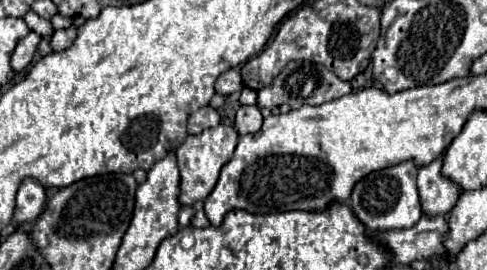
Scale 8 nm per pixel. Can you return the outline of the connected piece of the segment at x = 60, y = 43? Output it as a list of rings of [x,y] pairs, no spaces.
[[[71,25],[69,29],[55,31],[55,33],[53,33],[53,39],[51,39],[51,47],[53,47],[53,51],[65,51],[67,47],[73,45],[75,37],[77,37],[77,27],[75,27],[75,25]]]

